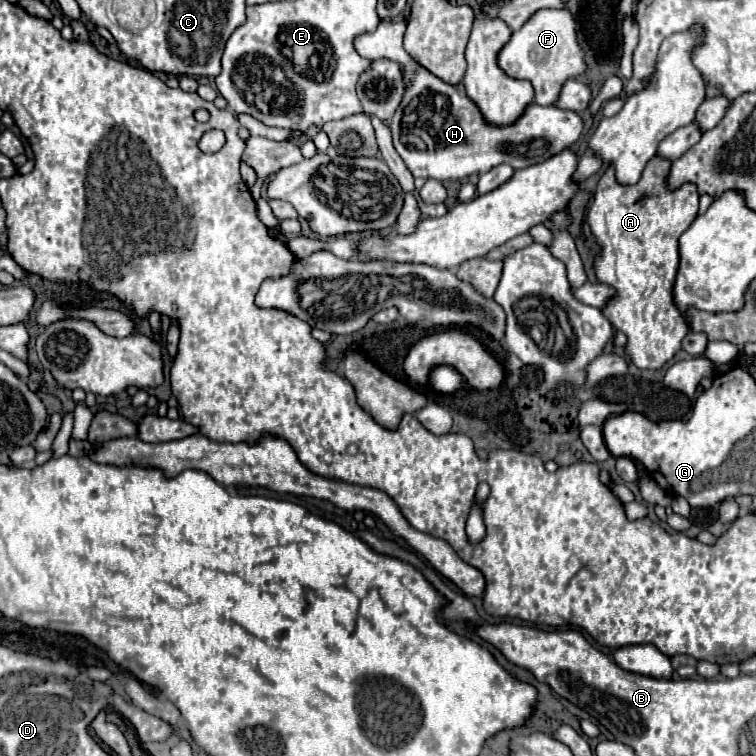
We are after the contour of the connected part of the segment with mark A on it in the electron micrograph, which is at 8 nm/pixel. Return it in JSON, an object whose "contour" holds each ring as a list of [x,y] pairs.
{"contour":[[[654,155],[648,161],[636,185],[618,183],[614,175],[614,167],[612,165],[606,167],[604,175],[598,181],[594,203],[590,205],[586,215],[592,233],[602,245],[602,255],[594,263],[596,277],[598,281],[608,283],[616,289],[616,297],[612,297],[612,301],[602,309],[602,313],[618,331],[624,331],[628,335],[626,351],[632,363],[640,369],[660,369],[666,361],[670,361],[680,351],[682,339],[688,333],[688,325],[680,315],[678,305],[674,303],[674,281],[676,281],[678,263],[680,263],[678,239],[698,215],[698,191],[694,183],[684,183],[678,189],[668,189],[670,165],[672,161],[668,161],[666,157]]]}

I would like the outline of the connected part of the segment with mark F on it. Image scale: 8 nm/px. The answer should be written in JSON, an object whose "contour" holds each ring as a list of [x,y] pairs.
{"contour":[[[540,9],[520,31],[512,33],[510,41],[498,53],[498,65],[510,75],[528,79],[534,85],[538,105],[554,105],[568,79],[586,71],[584,49],[578,43],[576,21],[568,9]]]}

